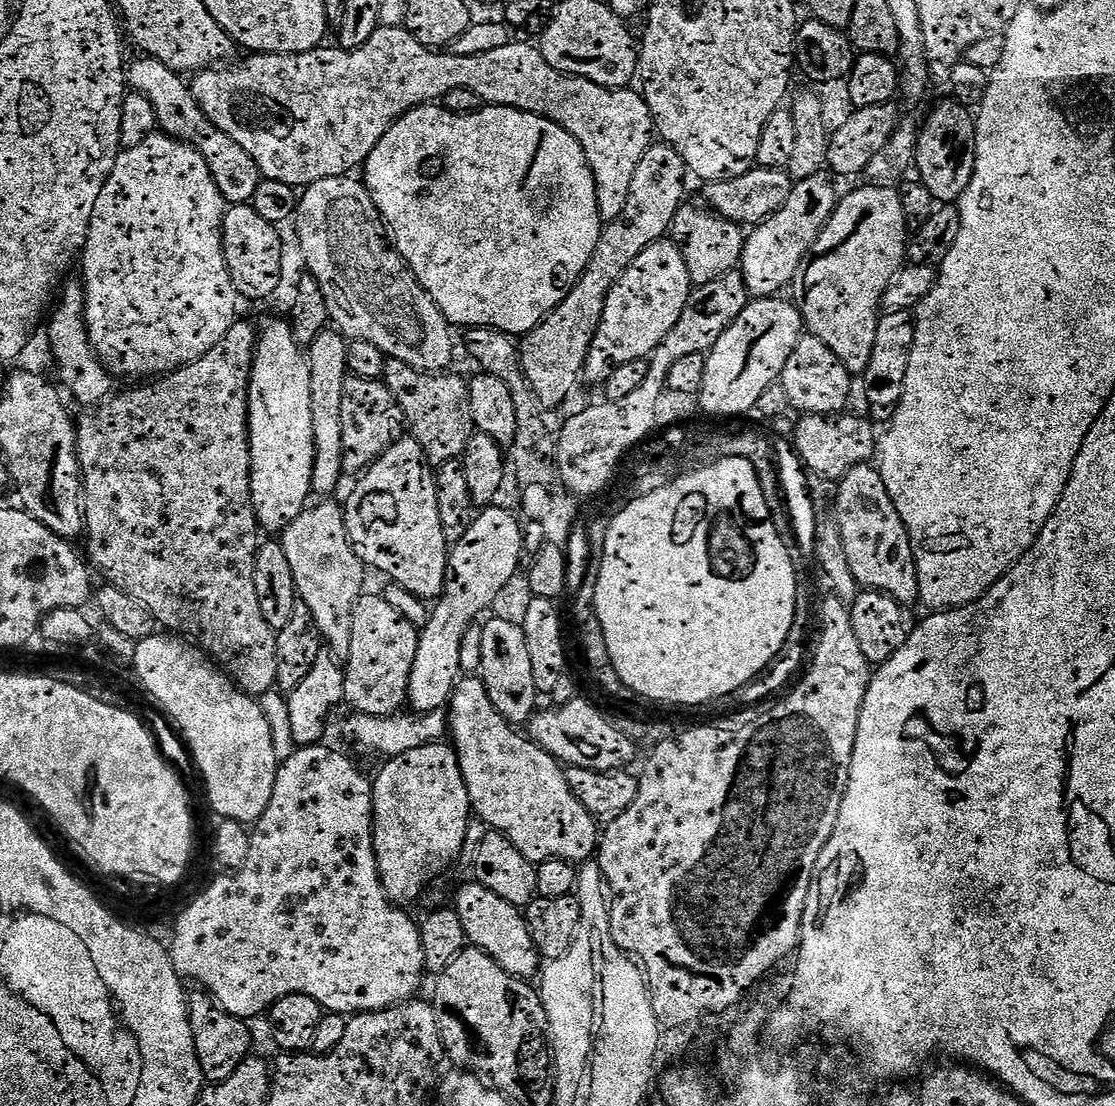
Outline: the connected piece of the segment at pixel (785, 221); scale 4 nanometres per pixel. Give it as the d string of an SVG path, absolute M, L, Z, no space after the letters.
M827 175L811 176L805 180L795 181L792 185L792 193L790 198L786 198L786 202L777 212L770 218L766 218L762 223L755 225L747 233L744 241L744 249L740 255L740 267L738 269L740 277L744 279L744 286L748 291L749 297L752 298L772 298L791 285L794 274L798 274L798 266L802 266L802 258L806 258L806 254L810 250L810 246L814 246L814 242L818 238L818 234L826 226L826 222L830 218L830 214L836 209L836 201L838 192L828 185Z

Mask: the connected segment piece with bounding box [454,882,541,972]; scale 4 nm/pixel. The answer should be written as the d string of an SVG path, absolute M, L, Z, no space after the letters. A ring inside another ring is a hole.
M478 882L464 884L457 892L454 892L454 907L458 918L462 918L462 930L466 930L468 935L468 944L474 948L481 948L502 970L512 972L514 966L500 951L504 951L508 956L517 956L520 960L537 960L541 959L541 954L534 946L530 938L530 930L525 913L517 905L506 902L494 894L494 890L486 890ZM484 936L492 936L493 944L484 940Z

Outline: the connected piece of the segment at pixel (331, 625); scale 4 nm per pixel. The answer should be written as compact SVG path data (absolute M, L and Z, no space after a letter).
M316 502L305 508L301 516L284 529L282 543L294 574L299 603L310 610L327 651L344 662L350 654L350 637L354 634L354 606L365 591L366 565L352 548L343 507L332 503L336 502Z

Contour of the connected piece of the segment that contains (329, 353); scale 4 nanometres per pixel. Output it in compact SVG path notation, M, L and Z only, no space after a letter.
M325 330L314 338L312 344L307 345L306 355L310 366L310 418L314 422L314 474L312 475L312 496L316 498L332 498L336 492L336 487L340 484L340 476L345 475L342 466L344 451L342 450L342 386L346 386L349 378L348 363L346 354L348 353L349 341L345 339L339 331Z

